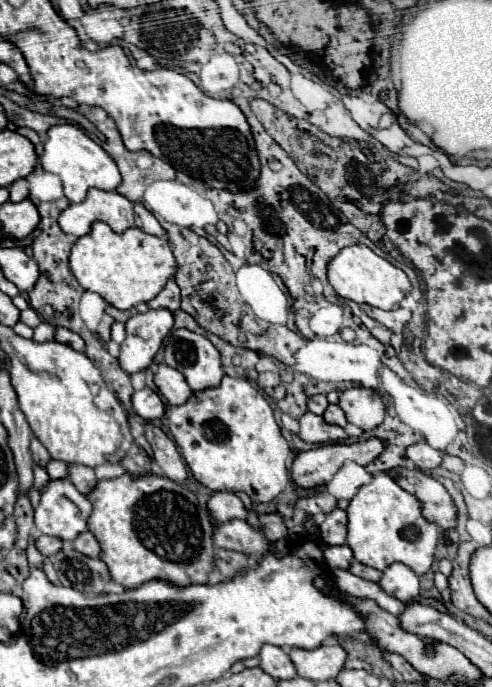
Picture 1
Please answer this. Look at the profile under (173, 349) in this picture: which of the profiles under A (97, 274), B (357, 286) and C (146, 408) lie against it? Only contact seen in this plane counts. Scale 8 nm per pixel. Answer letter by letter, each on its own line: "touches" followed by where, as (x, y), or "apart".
A: apart
B: apart
C: apart

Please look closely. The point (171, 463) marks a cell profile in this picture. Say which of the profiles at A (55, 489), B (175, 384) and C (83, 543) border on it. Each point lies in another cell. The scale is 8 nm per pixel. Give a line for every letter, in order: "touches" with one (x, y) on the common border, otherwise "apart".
A: apart
B: apart
C: apart

